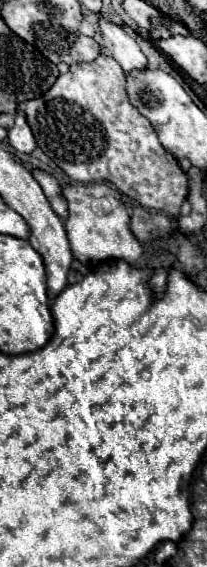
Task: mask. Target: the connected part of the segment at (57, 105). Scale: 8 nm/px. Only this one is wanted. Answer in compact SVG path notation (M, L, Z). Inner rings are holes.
M100 55L92 63L76 63L68 73L60 75L52 89L42 97L26 101L22 105L28 123L32 125L32 133L36 137L38 147L74 181L94 183L94 181L110 181L118 187L120 193L138 201L146 209L160 209L170 213L170 217L178 217L180 205L188 195L188 177L180 169L178 161L162 147L158 135L150 121L128 101L126 95L126 77L112 61L112 57Z

